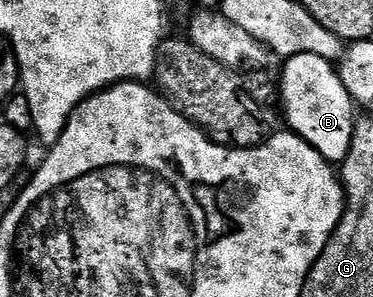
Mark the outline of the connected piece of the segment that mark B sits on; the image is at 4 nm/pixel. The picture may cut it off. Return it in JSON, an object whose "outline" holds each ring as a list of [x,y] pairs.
{"outline":[[[317,54],[289,56],[284,64],[287,65],[283,68],[283,77],[278,77],[277,91],[286,127],[309,142],[326,160],[342,162],[351,149],[357,113],[336,65],[325,58],[317,58]]]}

